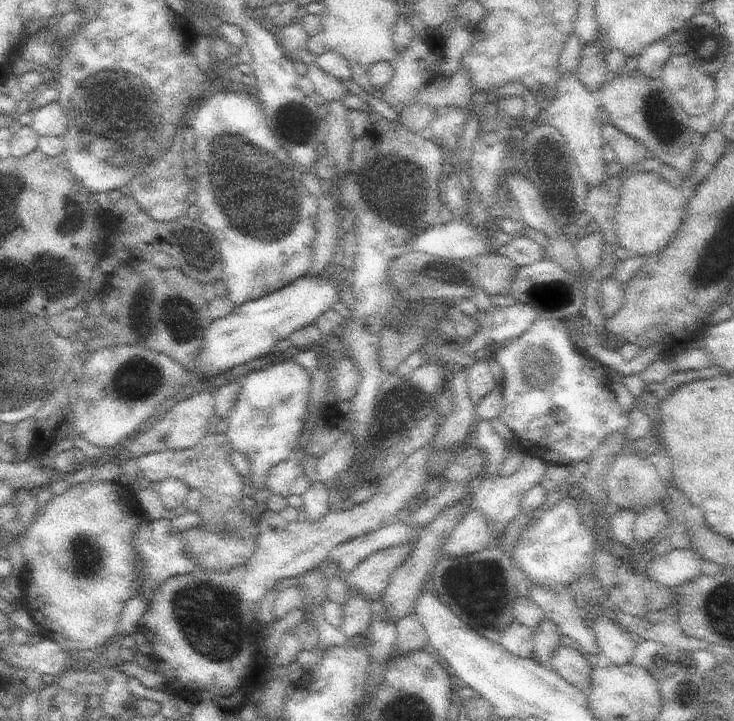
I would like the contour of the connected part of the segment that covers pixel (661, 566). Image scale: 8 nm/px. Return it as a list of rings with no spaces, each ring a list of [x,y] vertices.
[[[671,550],[665,556],[657,554],[653,558],[653,562],[647,568],[647,576],[665,588],[683,586],[685,582],[691,582],[701,574],[703,560],[705,558],[699,550]]]

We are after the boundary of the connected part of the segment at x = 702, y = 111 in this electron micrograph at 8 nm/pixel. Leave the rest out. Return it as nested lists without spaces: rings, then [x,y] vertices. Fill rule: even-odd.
[[[671,52],[661,74],[663,84],[679,100],[687,116],[703,116],[711,112],[715,104],[715,80],[703,68],[693,64],[683,52]]]

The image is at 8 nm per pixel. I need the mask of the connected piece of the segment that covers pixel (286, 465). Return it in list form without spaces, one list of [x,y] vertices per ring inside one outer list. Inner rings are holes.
[[[297,456],[295,460],[285,460],[269,470],[267,486],[273,494],[281,494],[283,498],[287,498],[291,494],[303,496],[309,490],[313,480],[309,480],[305,476],[299,460],[301,460],[301,456]]]

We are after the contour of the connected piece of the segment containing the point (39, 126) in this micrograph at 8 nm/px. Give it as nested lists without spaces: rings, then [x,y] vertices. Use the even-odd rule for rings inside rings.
[[[51,102],[33,114],[33,122],[29,124],[39,136],[65,136],[69,130],[69,118],[59,102]]]

